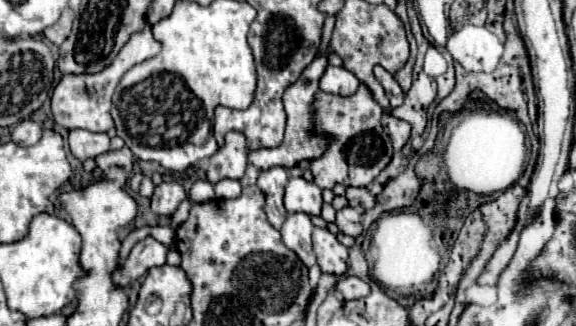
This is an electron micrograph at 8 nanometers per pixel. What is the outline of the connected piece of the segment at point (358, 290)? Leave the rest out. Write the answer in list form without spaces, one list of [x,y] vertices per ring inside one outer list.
[[[345,276],[337,282],[337,290],[343,294],[343,300],[355,300],[369,294],[369,284],[357,276]]]

